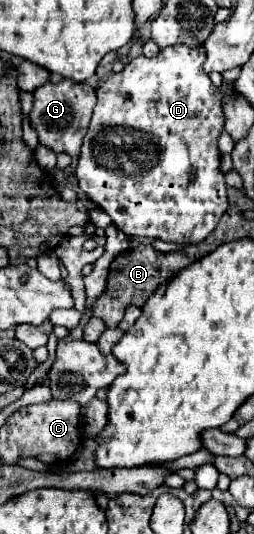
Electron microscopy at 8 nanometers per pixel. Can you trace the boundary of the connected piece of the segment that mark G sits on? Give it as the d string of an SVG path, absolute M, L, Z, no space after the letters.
M61 80L57 84L47 82L45 86L39 86L33 92L33 96L35 96L35 104L33 104L29 118L31 118L31 126L39 134L39 142L53 148L57 154L67 152L71 156L77 156L81 150L83 136L89 126L89 118L93 114L95 102L97 102L95 90L85 82Z

